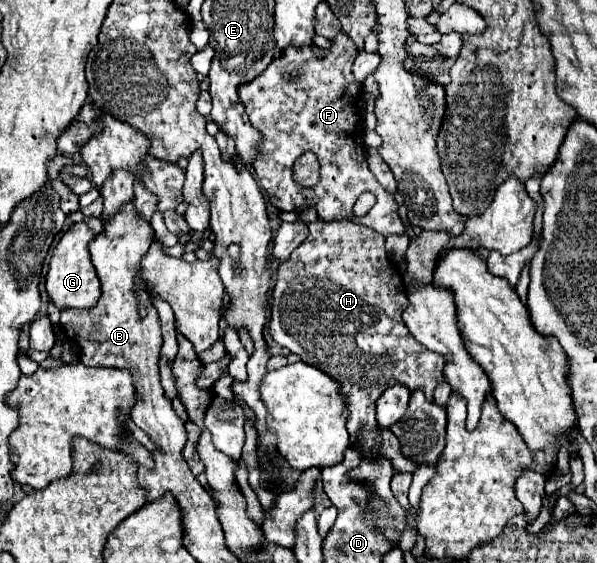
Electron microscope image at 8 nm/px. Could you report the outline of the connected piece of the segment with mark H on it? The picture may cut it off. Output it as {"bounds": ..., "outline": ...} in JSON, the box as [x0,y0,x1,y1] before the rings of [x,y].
{"bounds":[269,219,445,543],"outline":[[[317,219],[315,223],[309,225],[307,239],[293,251],[291,259],[287,263],[281,263],[277,269],[273,297],[271,297],[271,321],[269,321],[269,333],[281,347],[287,347],[291,353],[297,353],[303,363],[321,369],[333,381],[339,383],[341,395],[349,409],[347,431],[353,437],[355,445],[359,441],[359,431],[363,437],[363,447],[357,445],[357,449],[363,453],[365,459],[357,469],[351,471],[351,475],[359,477],[361,481],[373,487],[375,499],[371,501],[371,507],[375,511],[375,521],[379,523],[379,529],[393,543],[399,541],[399,535],[405,529],[405,515],[403,507],[397,503],[389,487],[391,477],[395,473],[389,459],[385,457],[381,457],[379,461],[371,459],[371,449],[379,443],[375,399],[379,399],[379,395],[395,383],[403,383],[411,391],[423,389],[427,399],[431,399],[437,383],[443,377],[443,367],[445,367],[443,355],[427,351],[425,347],[415,343],[413,335],[407,331],[401,319],[403,307],[407,307],[407,297],[403,293],[403,277],[397,265],[391,263],[385,255],[385,237],[349,219],[339,219],[339,221]]]}

